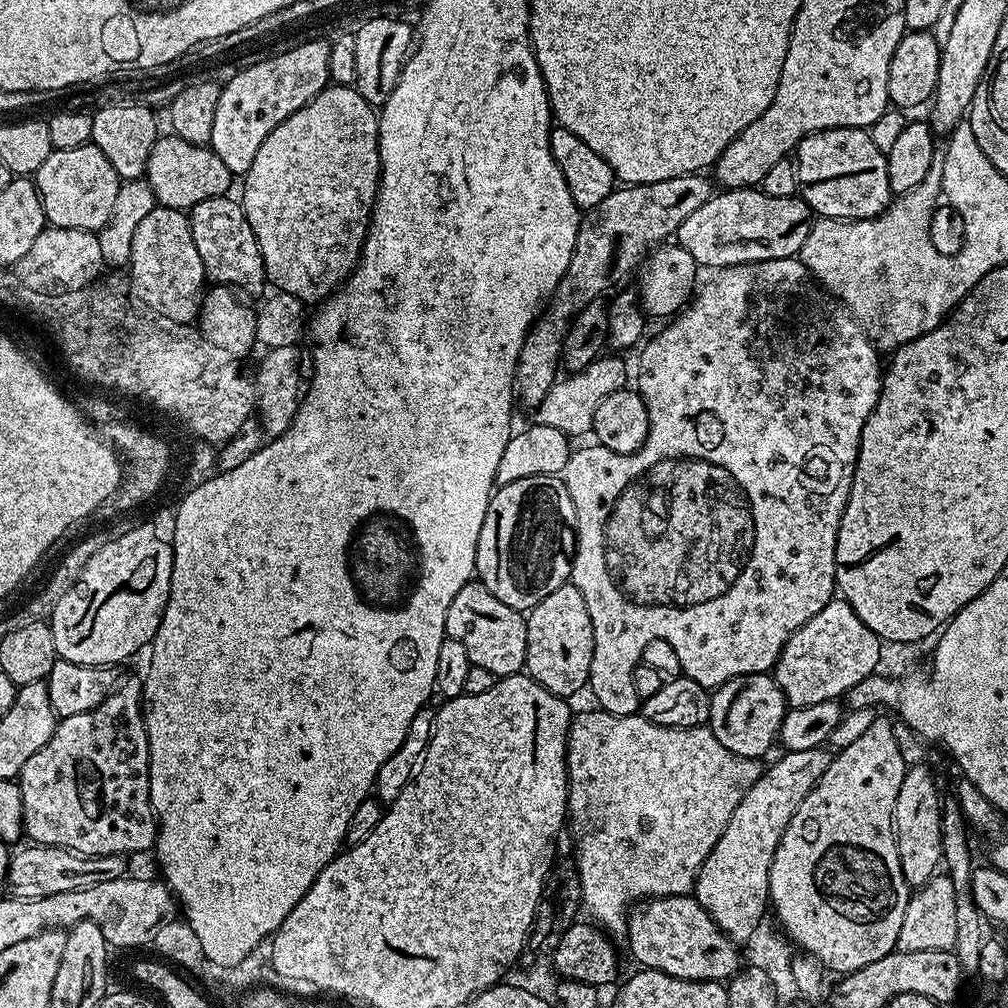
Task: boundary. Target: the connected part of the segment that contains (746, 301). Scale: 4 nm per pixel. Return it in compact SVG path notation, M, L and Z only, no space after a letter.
M787 256L777 260L763 260L762 262L750 262L749 264L739 264L729 268L719 269L716 276L704 289L701 287L695 293L694 299L671 321L669 328L664 328L652 341L639 349L640 352L640 385L638 391L643 401L646 402L648 412L648 437L646 442L637 452L630 454L618 454L609 448L591 446L592 448L580 448L569 455L566 466L562 473L562 479L570 498L574 502L576 511L576 551L572 557L571 583L575 584L577 590L586 601L586 611L590 614L590 626L594 630L594 654L590 662L590 674L588 675L587 687L592 688L596 695L596 700L601 709L615 716L635 716L642 704L642 699L635 690L632 671L641 663L640 655L647 650L648 644L655 640L665 640L672 647L672 652L676 655L676 660L680 663L679 670L685 677L693 679L707 690L715 690L727 680L733 680L739 676L749 676L751 672L771 673L776 665L781 650L786 646L786 642L799 630L802 625L814 618L818 610L822 610L834 598L836 587L836 543L838 542L838 530L840 529L840 519L844 513L844 507L848 501L848 492L852 488L852 475L856 469L856 459L860 449L860 439L862 430L870 418L870 414L876 409L876 403L880 397L880 381L882 379L881 353L871 336L868 335L863 324L848 311L842 301L837 300L832 293L818 283L810 274L810 270L798 258Z

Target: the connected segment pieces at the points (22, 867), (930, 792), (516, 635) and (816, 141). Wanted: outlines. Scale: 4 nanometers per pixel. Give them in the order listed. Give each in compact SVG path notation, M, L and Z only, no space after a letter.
M45 844L24 847L17 847L8 858L6 887L11 895L18 898L46 898L50 894L62 894L66 890L82 890L98 882L110 882L126 872L126 860L122 856L81 856L68 848L55 848Z
M913 764L905 771L892 815L892 830L896 833L896 849L898 862L902 866L902 878L912 890L920 889L930 882L932 877L941 871L943 861L940 816L942 793L940 794L940 788L926 764Z
M470 582L454 594L454 602L450 602L450 610L446 610L446 626L444 631L447 639L462 642L466 646L466 654L470 654L473 669L489 672L492 678L517 675L524 668L526 658L526 626L527 619L517 609L506 606L506 602L498 602L490 590L486 590L479 582Z
M831 128L830 130L822 130L821 132L810 134L806 138L802 138L802 142L794 153L794 163L796 166L796 187L798 189L798 195L800 199L805 200L808 207L812 209L817 217L828 217L834 220L872 219L887 211L889 204L894 199L894 193L890 186L890 178L888 177L888 157L882 150L878 150L878 146L874 146L874 142L870 142L870 134L863 128Z

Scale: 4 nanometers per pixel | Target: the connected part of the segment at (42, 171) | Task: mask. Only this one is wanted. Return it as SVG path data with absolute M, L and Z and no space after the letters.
M91 142L74 146L74 150L53 148L50 158L38 166L34 179L42 198L45 221L51 227L95 233L110 222L122 183L114 166L107 161L106 154L102 154L102 150Z

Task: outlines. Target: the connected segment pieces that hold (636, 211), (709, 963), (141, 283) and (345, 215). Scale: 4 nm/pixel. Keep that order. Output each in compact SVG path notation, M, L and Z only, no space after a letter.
M691 172L685 176L666 178L662 182L620 186L602 198L598 206L587 209L581 215L574 254L570 254L570 266L566 266L566 274L556 287L555 296L529 332L524 351L520 353L515 383L519 403L521 400L528 410L534 410L546 394L550 394L561 375L568 336L576 325L576 319L584 313L586 306L597 303L604 298L600 296L620 286L615 284L622 283L632 271L635 273L653 249L675 237L682 222L686 222L698 206L714 195L713 181L709 177L708 181L706 177Z
M692 894L658 896L637 903L628 913L627 940L640 968L653 968L679 980L724 982L742 967L741 949L717 926Z
M155 206L150 210L150 214L143 218L134 232L130 260L130 279L136 285L138 295L147 304L183 324L192 324L195 321L195 316L202 312L206 304L206 277L202 258L198 258L198 246L194 246L189 217L181 209Z
M329 83L328 87L314 97L302 110L290 114L286 122L282 122L258 146L258 154L254 154L254 162L250 170L242 177L244 183L244 196L242 203L244 213L250 222L250 230L254 230L254 238L258 238L260 253L264 259L264 272L269 281L272 280L277 285L279 291L286 294L296 295L305 302L323 302L333 295L344 284L356 269L356 264L360 261L360 252L364 249L364 240L368 237L368 224L372 221L372 208L376 204L376 191L380 188L380 151L378 150L378 134L380 133L380 121L378 112L373 105L358 94L355 87L347 84Z

